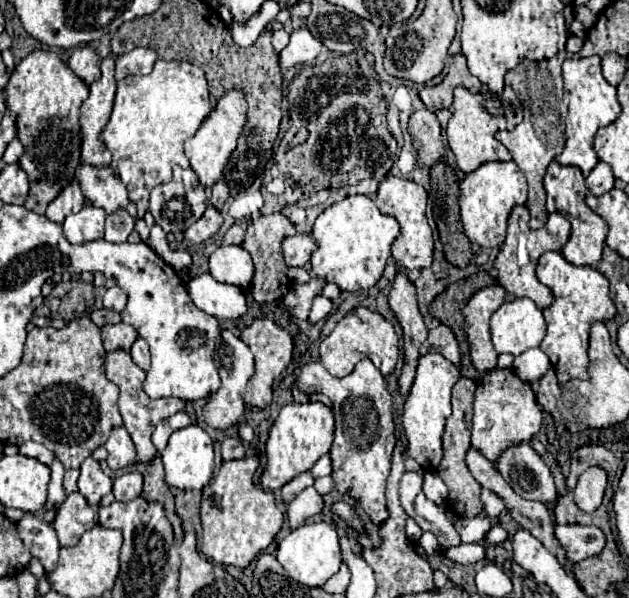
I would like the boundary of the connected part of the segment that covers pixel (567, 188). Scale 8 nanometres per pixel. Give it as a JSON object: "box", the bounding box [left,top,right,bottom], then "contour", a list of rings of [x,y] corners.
{"box":[544,160,608,266],"contour":[[[552,160],[548,170],[546,170],[546,176],[544,176],[544,188],[546,188],[546,196],[548,196],[548,200],[546,200],[548,212],[560,212],[572,224],[572,234],[570,234],[566,246],[562,248],[562,256],[568,262],[576,264],[576,266],[582,266],[582,264],[594,266],[600,260],[600,256],[602,256],[602,248],[604,248],[608,226],[584,202],[588,188],[584,184],[584,176],[582,176],[580,168],[576,168],[576,166],[562,166],[556,160]]]}

